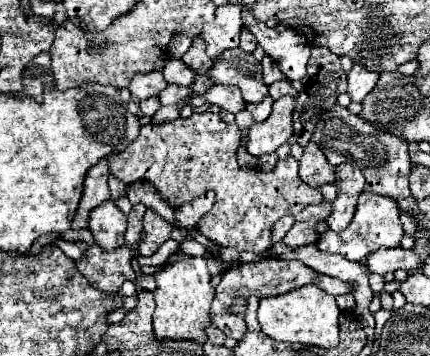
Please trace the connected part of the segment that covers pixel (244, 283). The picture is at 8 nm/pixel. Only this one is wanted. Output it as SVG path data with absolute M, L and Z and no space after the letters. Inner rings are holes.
M270 256L270 258L264 258L260 262L252 262L252 264L242 264L234 270L228 270L220 284L216 286L216 298L212 302L212 322L218 324L218 328L224 330L226 336L230 338L236 338L240 340L246 332L246 322L240 320L240 324L236 324L236 316L230 312L230 306L234 304L234 298L250 298L250 296L256 296L256 298L268 298L268 296L278 296L278 294L286 294L294 288L300 288L300 286L306 286L306 284L316 284L318 288L322 288L324 292L332 294L332 296L340 296L340 294L352 294L354 286L348 284L348 282L342 282L342 280L336 280L336 278L330 278L330 276L322 276L314 270L310 270L308 266L302 266L302 262L294 262L294 260L282 260L282 258L276 258L276 256Z

